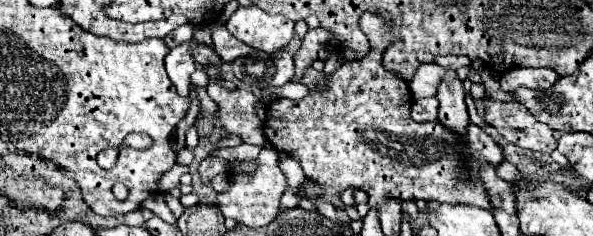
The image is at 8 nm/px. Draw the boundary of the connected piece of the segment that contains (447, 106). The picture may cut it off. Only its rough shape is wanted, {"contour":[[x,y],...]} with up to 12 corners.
{"contour":[[455,69],[445,71],[435,97],[439,121],[465,129],[465,89]]}

